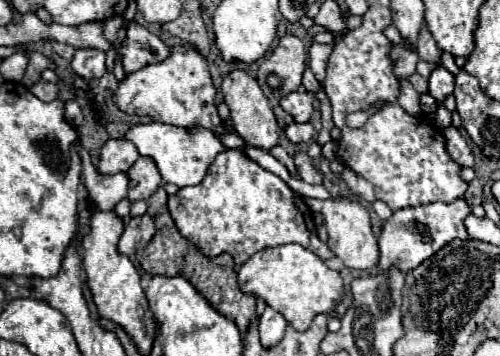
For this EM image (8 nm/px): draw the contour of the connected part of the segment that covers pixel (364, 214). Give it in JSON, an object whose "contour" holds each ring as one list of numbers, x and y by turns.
{"contour":[[304,197,305,203,313,212,319,212,325,217,325,227,329,233,327,245,331,251,351,269,369,269,379,261,379,247,377,239,371,231,371,215,365,205,351,197,337,197,337,199,319,200]]}

